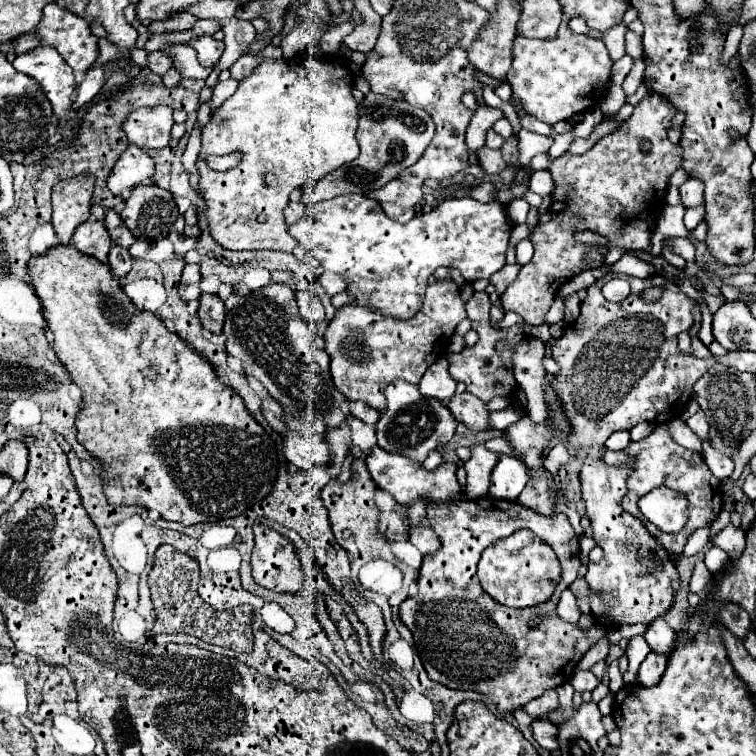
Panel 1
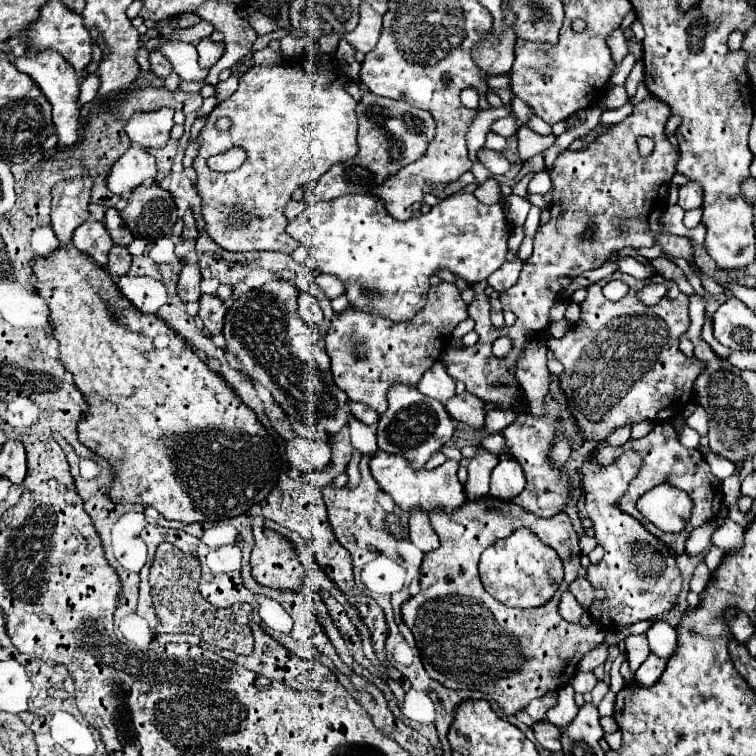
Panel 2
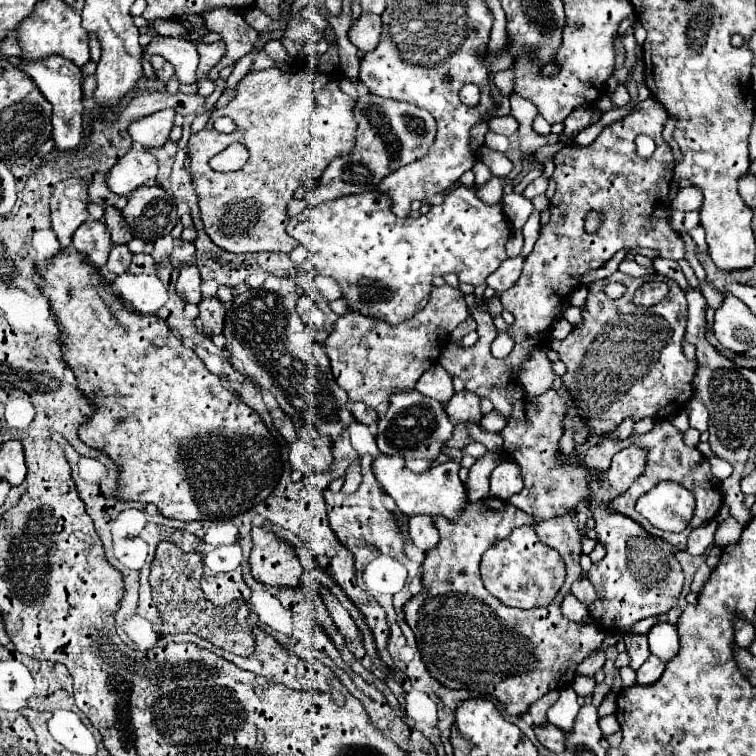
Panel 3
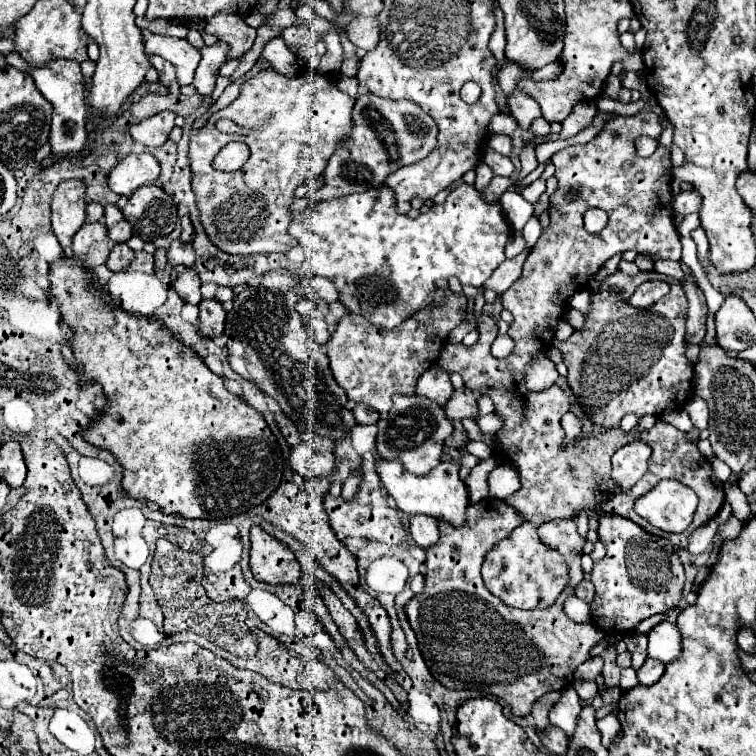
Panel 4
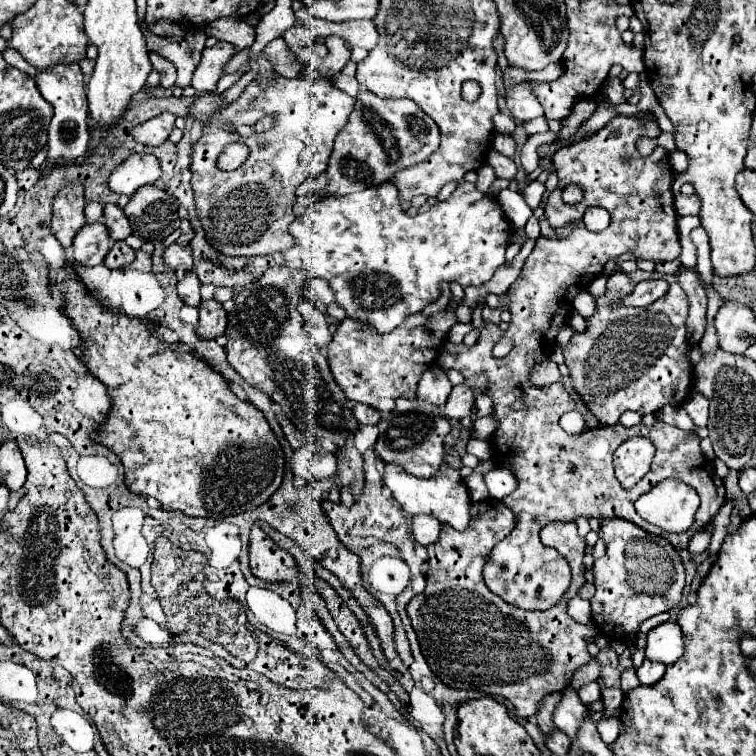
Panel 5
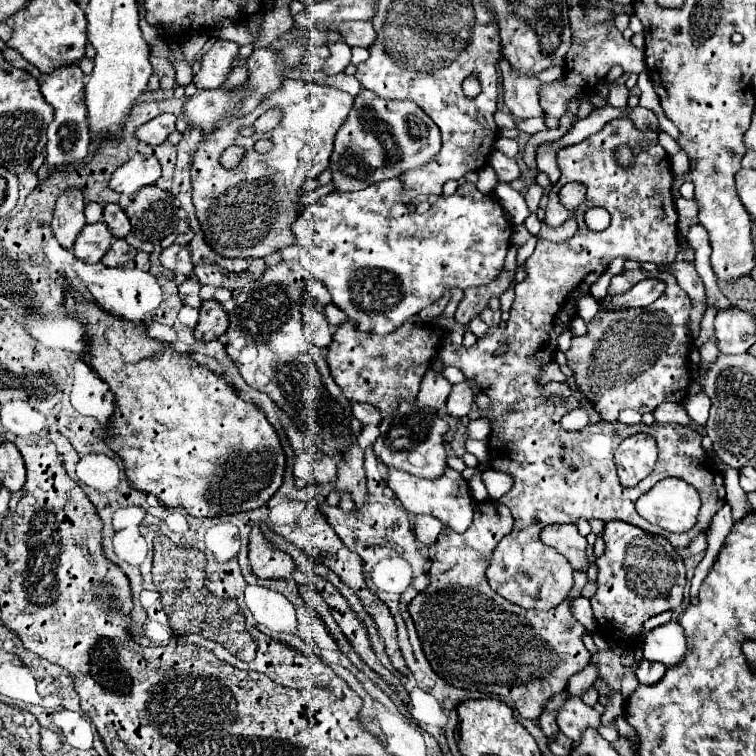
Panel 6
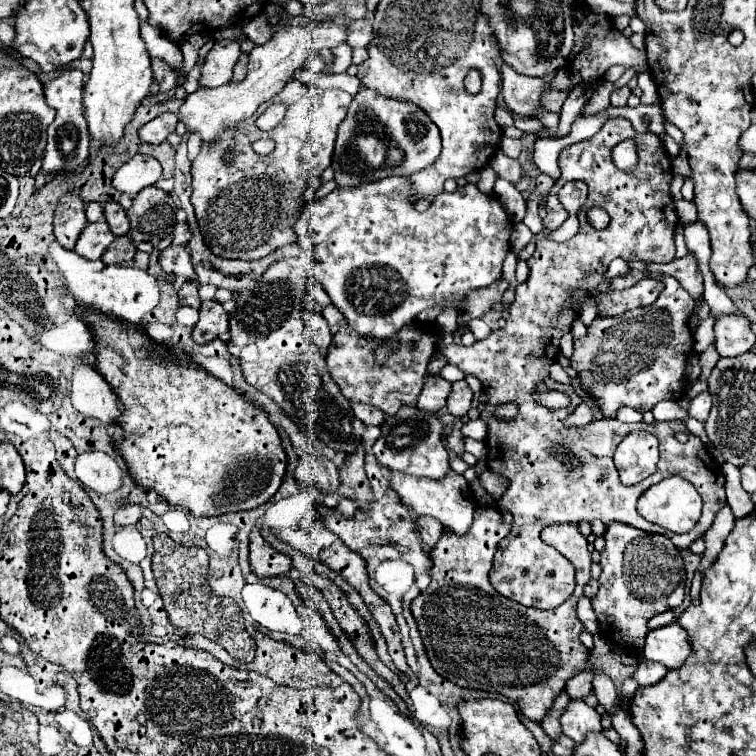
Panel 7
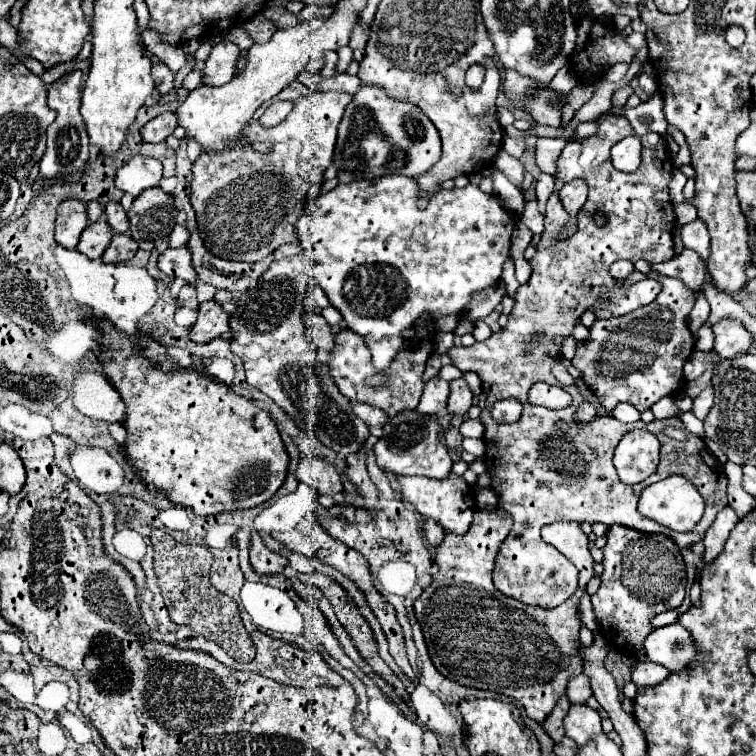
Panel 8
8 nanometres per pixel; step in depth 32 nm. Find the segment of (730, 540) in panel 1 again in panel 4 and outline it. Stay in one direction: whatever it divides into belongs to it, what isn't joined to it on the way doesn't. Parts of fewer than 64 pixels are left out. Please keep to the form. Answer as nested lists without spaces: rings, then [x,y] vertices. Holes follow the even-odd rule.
[[[732,516],[732,518],[720,528],[720,534],[722,534],[724,540],[726,540],[726,538],[736,538],[736,536],[740,534],[740,530],[742,530],[742,522]]]

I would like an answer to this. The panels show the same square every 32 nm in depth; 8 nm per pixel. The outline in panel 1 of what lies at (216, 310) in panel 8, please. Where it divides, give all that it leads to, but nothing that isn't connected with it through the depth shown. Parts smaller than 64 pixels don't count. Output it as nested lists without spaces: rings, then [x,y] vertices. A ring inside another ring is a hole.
[[[202,294],[200,296],[198,318],[202,320],[202,326],[208,332],[220,334],[222,332],[222,324],[224,324],[224,316],[226,316],[224,302],[216,294]]]

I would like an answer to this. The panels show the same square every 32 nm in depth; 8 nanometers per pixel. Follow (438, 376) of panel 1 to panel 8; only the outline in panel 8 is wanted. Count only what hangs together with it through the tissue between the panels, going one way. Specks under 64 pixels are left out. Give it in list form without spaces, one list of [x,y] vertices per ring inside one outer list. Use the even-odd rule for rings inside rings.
[[[432,378],[424,386],[424,394],[418,404],[420,414],[444,414],[446,412],[446,400],[448,400],[448,382],[442,378]]]

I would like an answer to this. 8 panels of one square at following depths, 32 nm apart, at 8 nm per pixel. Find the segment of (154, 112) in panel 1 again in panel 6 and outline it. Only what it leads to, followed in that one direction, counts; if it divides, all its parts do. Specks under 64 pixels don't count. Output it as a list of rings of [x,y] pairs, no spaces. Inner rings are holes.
[[[160,114],[150,122],[142,124],[136,132],[138,140],[144,144],[160,144],[176,130],[176,116],[174,114]]]

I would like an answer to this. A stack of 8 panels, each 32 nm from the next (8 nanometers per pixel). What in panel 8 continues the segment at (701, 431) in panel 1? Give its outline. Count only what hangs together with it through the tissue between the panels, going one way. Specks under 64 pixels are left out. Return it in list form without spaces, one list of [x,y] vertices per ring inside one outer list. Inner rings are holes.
[[[708,384],[708,386],[698,394],[698,398],[694,398],[692,414],[694,414],[696,418],[704,420],[704,416],[710,412],[712,404],[714,404],[714,388],[712,388],[712,384]]]

